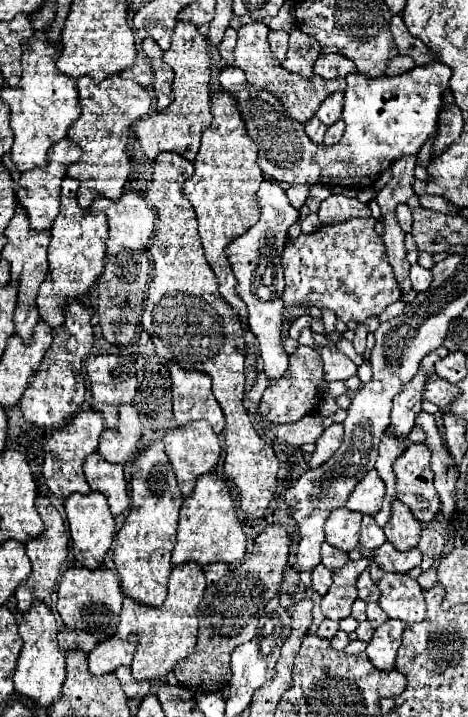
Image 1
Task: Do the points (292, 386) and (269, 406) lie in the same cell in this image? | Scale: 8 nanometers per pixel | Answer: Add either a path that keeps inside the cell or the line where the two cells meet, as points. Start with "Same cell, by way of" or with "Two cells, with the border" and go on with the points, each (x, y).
Same cell, by way of (283, 402)

